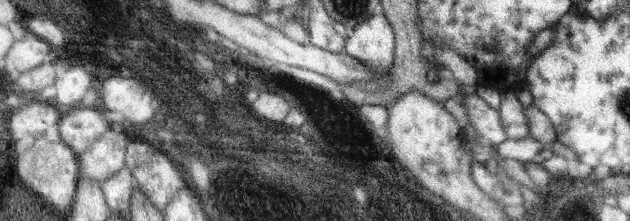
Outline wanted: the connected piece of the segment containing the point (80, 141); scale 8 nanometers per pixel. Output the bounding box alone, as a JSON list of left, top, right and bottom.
[59,106,109,154]

